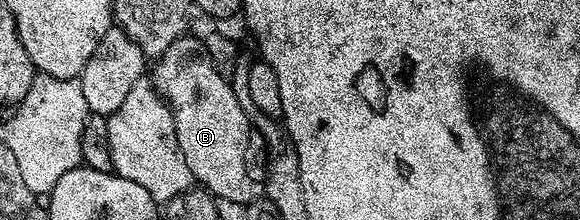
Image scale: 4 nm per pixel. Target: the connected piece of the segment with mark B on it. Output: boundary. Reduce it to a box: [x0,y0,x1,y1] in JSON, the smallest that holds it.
[152,37,267,202]

